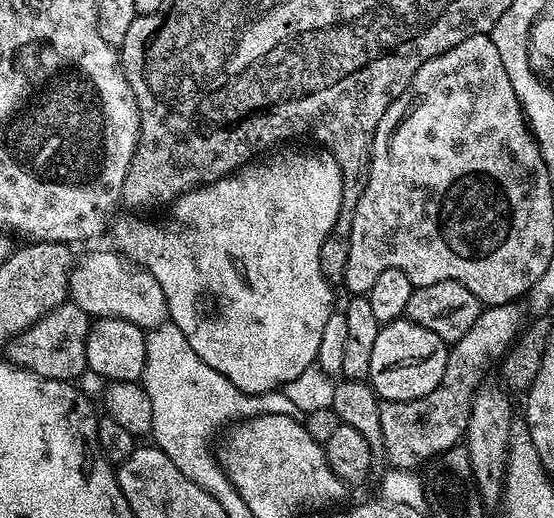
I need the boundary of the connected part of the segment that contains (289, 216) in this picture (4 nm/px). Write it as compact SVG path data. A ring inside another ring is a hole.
M321 149L313 150L317 151L309 151L306 155L301 151L278 150L273 153L278 155L270 154L264 161L250 161L244 167L238 167L232 175L226 175L224 179L217 179L214 183L206 183L196 187L194 191L183 193L171 204L173 223L128 223L127 220L121 219L118 223L116 220L111 227L114 243L112 246L128 262L144 267L151 273L151 277L155 277L155 281L159 281L167 301L169 319L181 330L183 337L187 337L191 349L195 349L195 353L199 353L199 357L203 357L203 361L207 361L211 369L223 373L223 377L227 377L231 385L235 385L248 395L276 391L282 385L294 381L295 377L299 377L308 366L316 364L319 341L323 338L327 317L335 313L334 288L325 280L319 269L319 249L323 249L323 241L327 241L327 233L331 233L339 217L341 174L335 157L331 157Z

